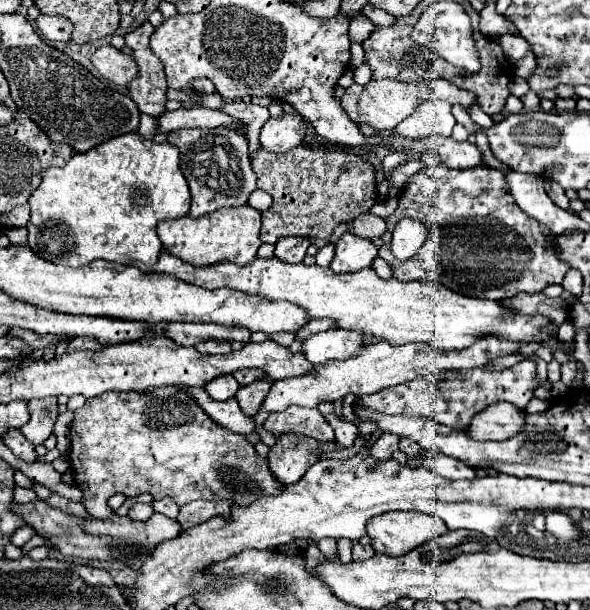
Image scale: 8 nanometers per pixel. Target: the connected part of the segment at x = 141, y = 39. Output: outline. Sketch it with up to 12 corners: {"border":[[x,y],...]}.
{"border":[[145,21],[125,35],[139,75],[129,95],[141,113],[165,111],[165,71],[151,51],[155,27]]}

